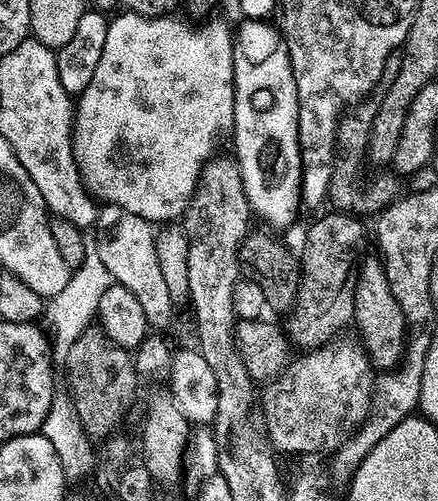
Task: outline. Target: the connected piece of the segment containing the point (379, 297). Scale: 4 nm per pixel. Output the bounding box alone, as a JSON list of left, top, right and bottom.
[351,256,408,371]

